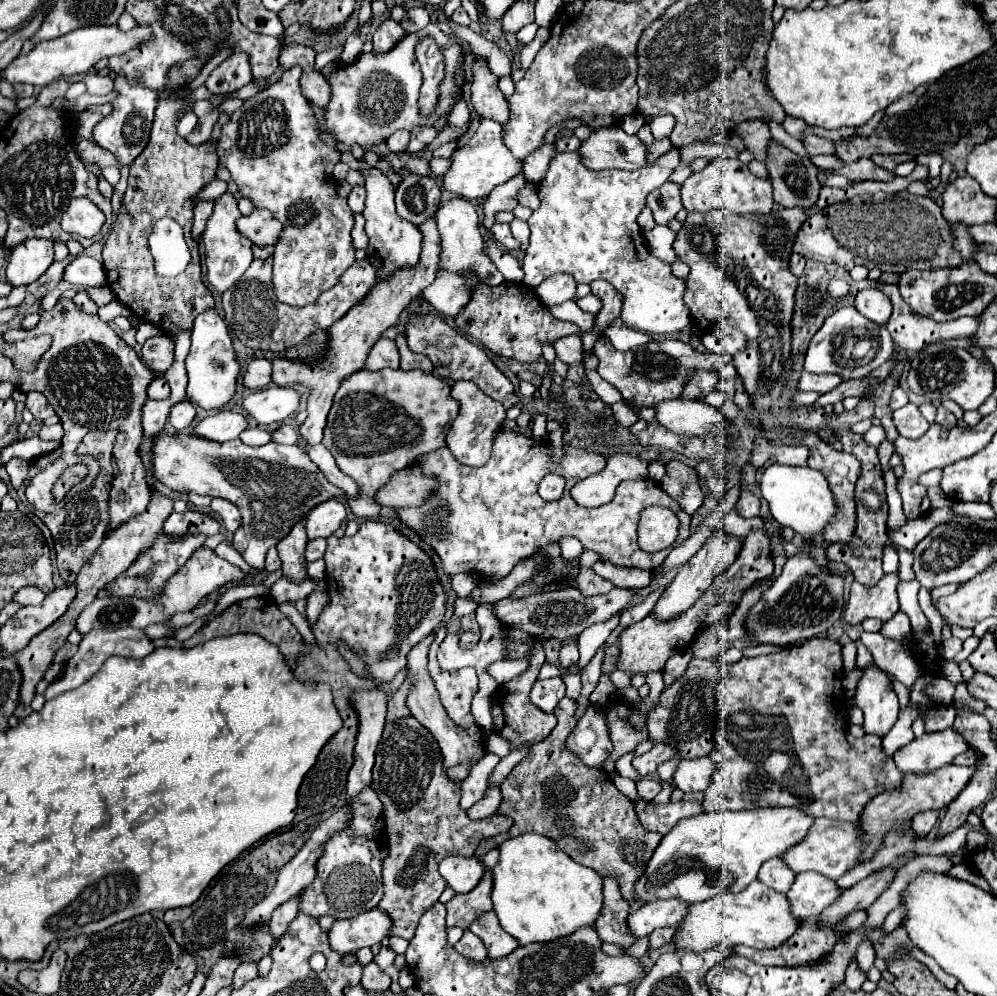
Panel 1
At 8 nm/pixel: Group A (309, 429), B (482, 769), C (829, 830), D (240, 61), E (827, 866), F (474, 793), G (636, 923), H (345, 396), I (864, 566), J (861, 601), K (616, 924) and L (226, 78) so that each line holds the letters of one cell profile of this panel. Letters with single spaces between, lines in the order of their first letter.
A
B F
C E
D L
G
H
I
J
K

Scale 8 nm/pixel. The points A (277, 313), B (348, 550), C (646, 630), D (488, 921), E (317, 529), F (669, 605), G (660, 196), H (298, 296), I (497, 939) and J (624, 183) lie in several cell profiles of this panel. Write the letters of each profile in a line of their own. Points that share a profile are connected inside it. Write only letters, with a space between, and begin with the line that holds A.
A
B
C
D I
E
F
G
H
J

